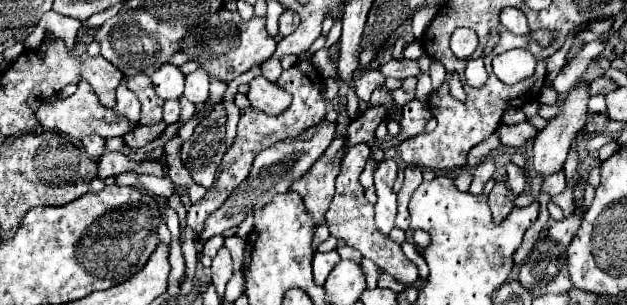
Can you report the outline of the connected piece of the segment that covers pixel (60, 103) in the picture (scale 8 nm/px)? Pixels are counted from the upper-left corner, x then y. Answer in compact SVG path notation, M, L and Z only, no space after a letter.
M85 80L79 82L77 92L75 92L73 96L69 96L69 98L59 98L59 96L55 96L55 98L43 100L41 106L39 106L39 110L35 112L35 116L37 116L39 124L41 124L45 130L63 132L63 134L69 134L69 136L73 136L73 138L77 138L77 140L81 140L81 138L85 138L85 136L93 136L93 134L97 134L97 136L101 136L101 138L125 136L127 132L133 132L133 130L139 126L139 124L129 124L129 120L121 120L121 116L117 116L117 112L105 108L105 106L97 100L93 88L91 88Z

